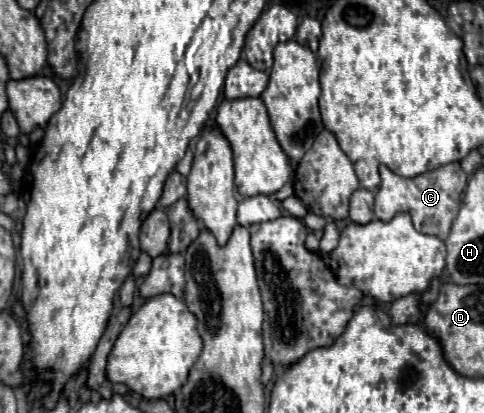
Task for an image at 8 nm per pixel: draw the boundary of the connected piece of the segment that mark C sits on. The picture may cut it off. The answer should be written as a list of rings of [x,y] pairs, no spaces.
[[[448,163],[434,171],[412,177],[412,179],[404,179],[400,175],[392,173],[388,167],[380,165],[380,177],[382,177],[382,185],[376,193],[376,203],[374,203],[376,219],[390,221],[396,213],[404,211],[412,217],[412,223],[418,231],[436,235],[440,239],[448,237],[452,221],[456,219],[456,215],[460,211],[462,193],[468,183],[468,175],[460,169],[460,163]]]

